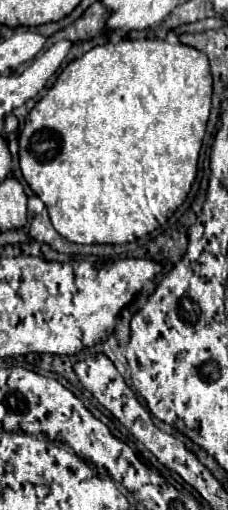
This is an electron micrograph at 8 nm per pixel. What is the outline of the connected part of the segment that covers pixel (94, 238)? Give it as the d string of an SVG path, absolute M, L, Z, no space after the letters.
M122 39L120 43L102 43L86 51L82 57L70 61L54 85L48 89L44 99L40 99L28 115L28 123L20 131L18 147L20 147L20 169L28 183L28 187L36 193L36 197L46 205L50 221L54 229L68 241L80 245L126 245L134 239L140 239L156 231L164 225L172 213L184 203L192 185L196 181L198 159L202 151L202 139L206 135L206 123L212 109L212 73L210 61L206 53L196 47L178 43L172 45L164 39Z

